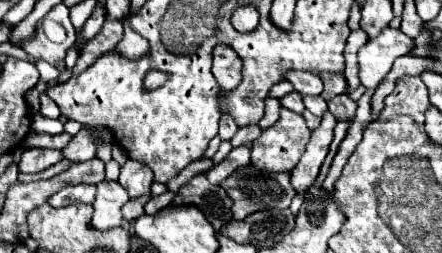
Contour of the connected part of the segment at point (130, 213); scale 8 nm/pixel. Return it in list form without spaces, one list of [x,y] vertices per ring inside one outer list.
[[[139,196],[139,198],[131,198],[123,208],[121,208],[121,212],[123,212],[123,218],[125,220],[137,220],[141,214],[143,214],[143,206],[145,206],[145,202],[149,200],[149,196]]]

